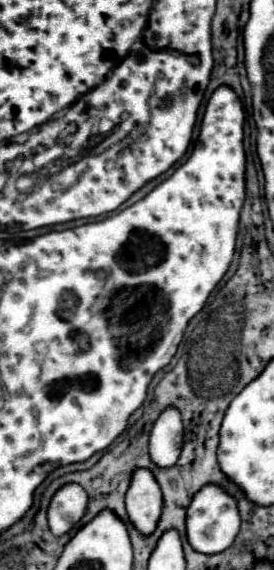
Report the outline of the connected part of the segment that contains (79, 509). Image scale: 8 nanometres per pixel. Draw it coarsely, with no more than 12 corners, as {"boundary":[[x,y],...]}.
{"boundary":[[63,486],[49,504],[49,528],[67,534],[87,512],[87,492]]}

